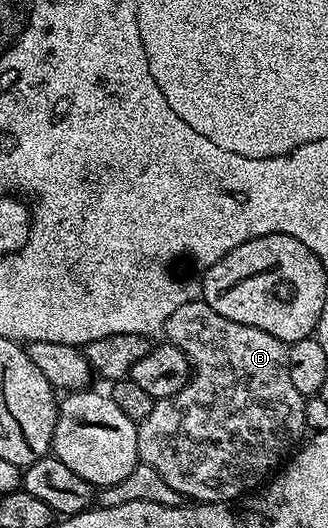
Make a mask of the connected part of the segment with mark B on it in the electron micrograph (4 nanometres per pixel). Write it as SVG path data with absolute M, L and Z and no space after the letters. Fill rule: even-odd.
M204 299L188 301L183 303L183 307L178 307L172 313L171 319L167 319L163 336L165 336L164 340L168 344L179 347L179 351L183 351L183 355L191 363L191 372L189 381L183 387L183 391L179 391L170 397L154 400L151 415L147 415L147 419L143 419L137 425L137 455L140 464L155 467L155 471L159 471L159 479L163 479L163 483L167 483L167 487L175 487L175 491L182 499L188 499L193 503L236 502L240 498L237 497L240 493L246 492L245 494L248 494L253 491L248 491L248 489L255 488L257 484L260 486L294 452L295 446L302 440L302 438L300 439L301 432L305 433L307 429L304 421L306 398L302 397L299 391L295 391L295 387L291 383L289 350L286 342L275 339L275 335L267 335L267 331L259 331L259 327L247 327L243 323L235 323L231 319L219 315L219 311L215 311ZM197 337L209 338L197 345Z

